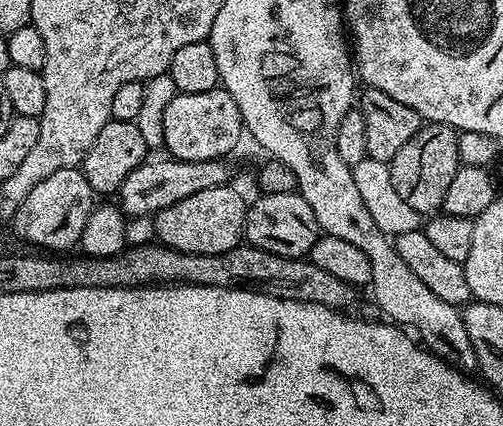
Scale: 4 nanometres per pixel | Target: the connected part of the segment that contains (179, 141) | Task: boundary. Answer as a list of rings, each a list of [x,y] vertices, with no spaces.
[[[227,90],[188,92],[178,94],[164,112],[164,150],[179,162],[199,162],[213,158],[226,158],[244,138],[240,108]]]

